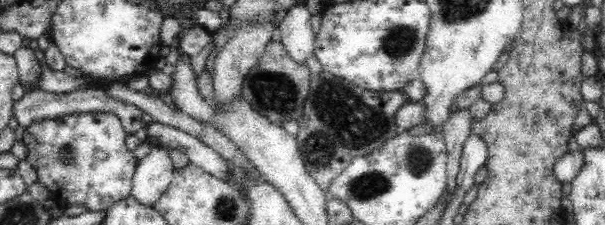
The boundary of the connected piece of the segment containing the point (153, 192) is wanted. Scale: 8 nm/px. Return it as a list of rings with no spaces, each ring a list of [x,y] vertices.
[[[152,149],[150,154],[139,160],[132,180],[131,196],[141,204],[154,207],[167,190],[173,170],[168,149]]]

